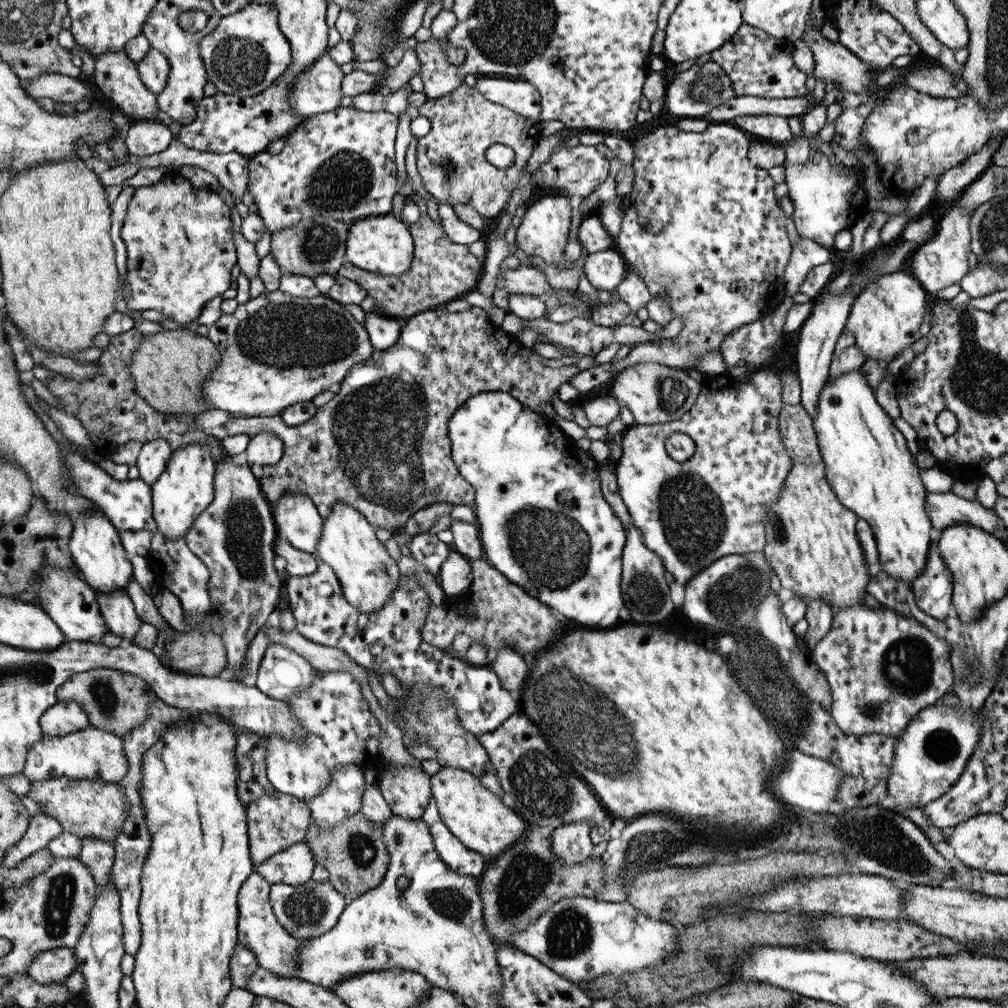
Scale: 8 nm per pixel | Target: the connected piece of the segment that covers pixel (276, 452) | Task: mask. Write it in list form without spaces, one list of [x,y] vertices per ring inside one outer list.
[[[260,432],[251,437],[251,444],[246,450],[250,466],[276,465],[282,459],[284,446],[282,440],[270,432]]]

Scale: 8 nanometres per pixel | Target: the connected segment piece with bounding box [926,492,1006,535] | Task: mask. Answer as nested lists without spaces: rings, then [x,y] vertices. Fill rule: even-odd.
[[[927,492],[926,514],[932,526],[940,530],[956,523],[970,523],[998,535],[998,529],[1006,527],[993,509],[985,508],[978,500],[970,501],[951,492]]]

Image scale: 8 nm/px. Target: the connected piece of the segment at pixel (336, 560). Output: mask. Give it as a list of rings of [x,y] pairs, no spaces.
[[[338,503],[324,519],[316,558],[333,568],[344,597],[360,611],[378,611],[398,587],[400,572],[397,561],[388,555],[384,543],[376,536],[376,528],[354,507],[354,503]]]

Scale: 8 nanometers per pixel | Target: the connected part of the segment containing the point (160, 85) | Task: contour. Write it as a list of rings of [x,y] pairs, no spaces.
[[[151,48],[149,54],[137,62],[137,68],[142,83],[155,95],[168,86],[172,65],[169,57],[158,49]]]

